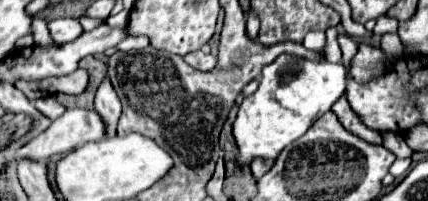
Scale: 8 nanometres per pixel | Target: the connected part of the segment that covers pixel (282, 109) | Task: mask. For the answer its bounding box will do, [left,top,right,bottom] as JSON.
[233,54,347,164]

